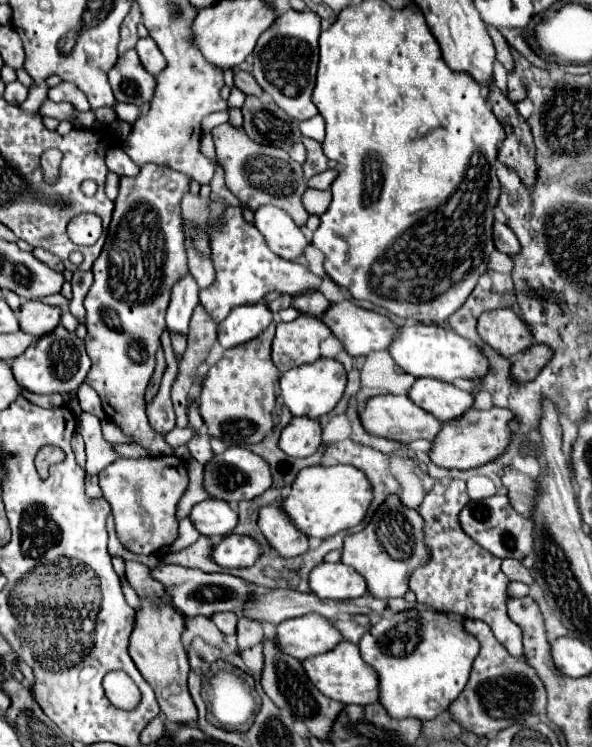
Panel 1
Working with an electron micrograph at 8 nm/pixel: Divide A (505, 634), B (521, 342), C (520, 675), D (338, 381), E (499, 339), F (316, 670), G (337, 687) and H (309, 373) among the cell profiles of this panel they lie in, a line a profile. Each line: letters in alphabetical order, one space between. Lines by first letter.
A
B E
C
D H
F G

